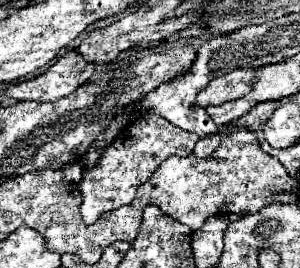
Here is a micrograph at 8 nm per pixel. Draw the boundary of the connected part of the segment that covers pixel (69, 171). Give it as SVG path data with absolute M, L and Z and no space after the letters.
M68 162L68 164L64 164L62 172L64 172L64 178L70 180L70 182L78 182L82 178L82 166L80 166L80 162Z

